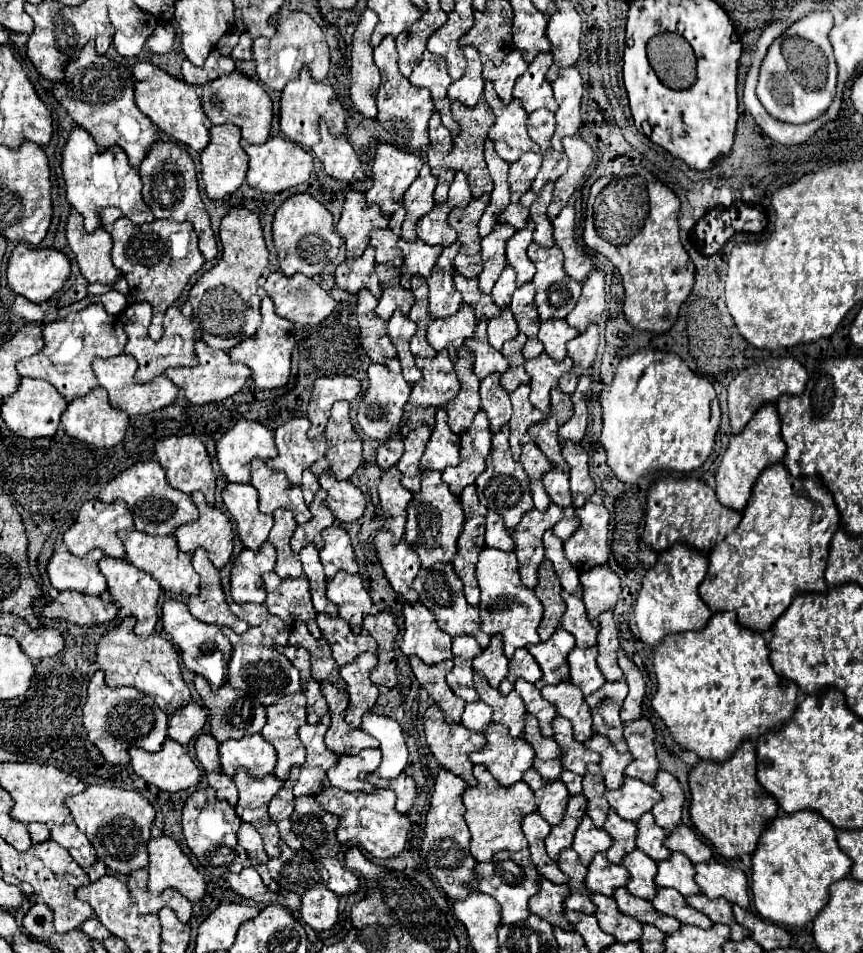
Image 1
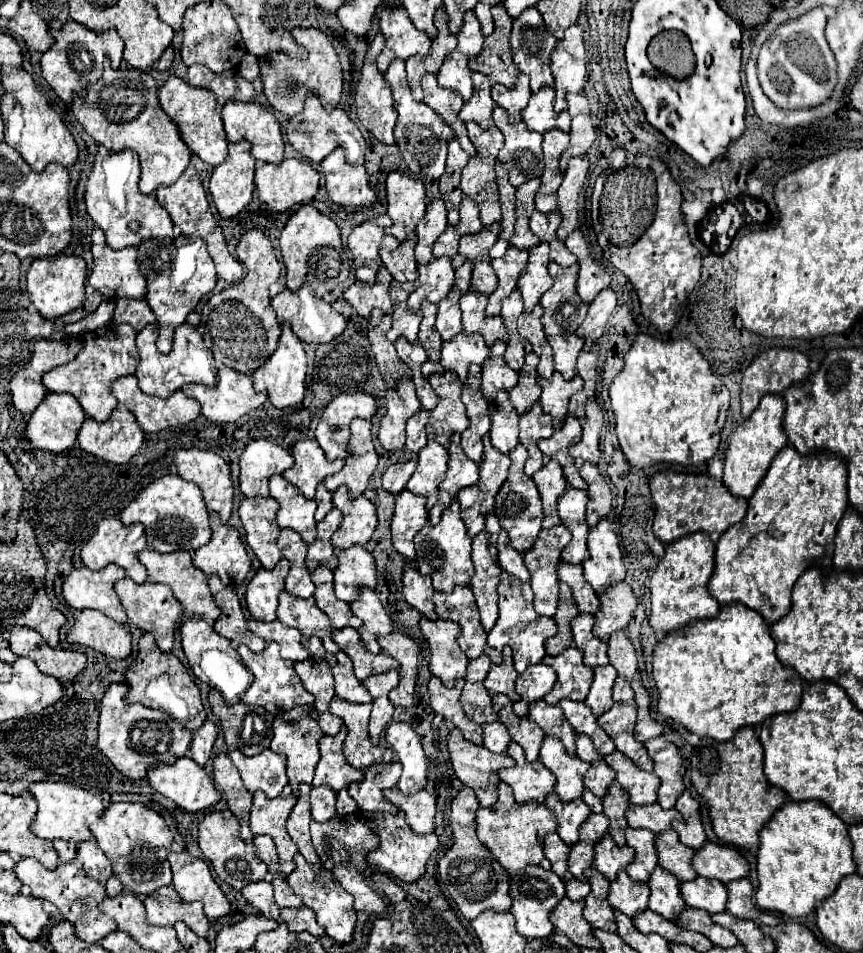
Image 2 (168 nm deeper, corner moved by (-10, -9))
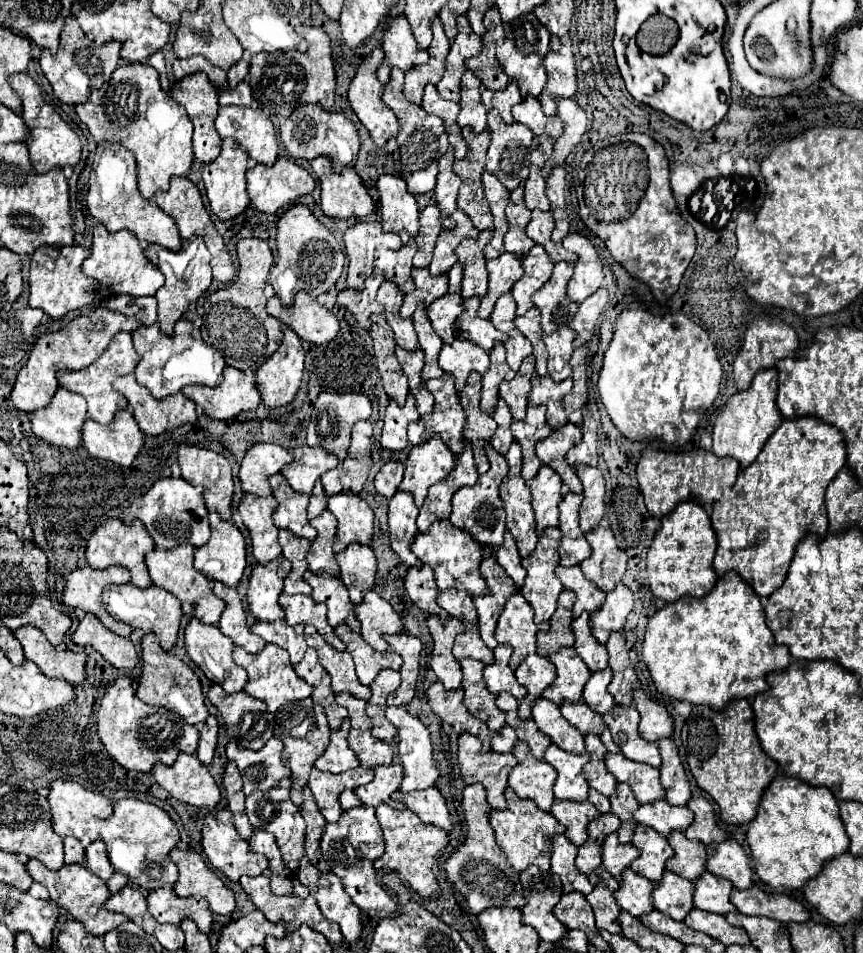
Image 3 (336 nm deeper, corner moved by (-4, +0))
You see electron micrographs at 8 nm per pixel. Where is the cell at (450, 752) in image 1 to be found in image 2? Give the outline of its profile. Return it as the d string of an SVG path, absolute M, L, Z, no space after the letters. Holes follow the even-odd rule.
M452 728L448 734L448 754L452 768L464 786L476 790L480 806L492 806L498 800L496 770L514 766L514 760L508 754L494 754L484 746L476 746L462 736L458 728Z

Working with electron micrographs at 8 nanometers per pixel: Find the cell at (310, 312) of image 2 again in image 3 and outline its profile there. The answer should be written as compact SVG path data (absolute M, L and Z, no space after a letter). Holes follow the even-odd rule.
M298 293L296 303L292 307L284 307L280 299L274 295L268 305L268 313L276 317L284 327L294 329L294 333L308 343L326 345L338 335L338 319L316 299L310 299L308 293Z

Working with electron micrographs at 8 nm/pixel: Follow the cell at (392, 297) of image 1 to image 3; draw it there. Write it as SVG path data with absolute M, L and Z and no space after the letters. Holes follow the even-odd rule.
M394 315L390 319L390 327L392 327L394 335L396 335L396 343L402 349L408 349L408 351L416 351L418 349L418 341L416 341L416 331L414 331L412 319L402 319L400 315Z

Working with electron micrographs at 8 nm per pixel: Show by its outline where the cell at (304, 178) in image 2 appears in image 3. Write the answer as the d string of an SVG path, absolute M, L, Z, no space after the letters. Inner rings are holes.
M280 157L276 161L276 165L272 165L272 167L254 165L252 169L246 171L246 181L248 181L248 195L252 201L252 207L266 215L274 215L276 211L294 205L302 195L312 193L316 187L316 181L308 173L308 169L304 169L302 165L298 165L296 161L286 159L286 157Z

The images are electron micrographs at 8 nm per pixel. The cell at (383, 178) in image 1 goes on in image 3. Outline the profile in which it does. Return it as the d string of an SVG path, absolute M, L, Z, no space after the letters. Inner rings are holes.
M382 175L376 183L382 209L382 227L388 233L396 233L404 243L418 233L418 205L414 195L408 193L404 179L394 175Z

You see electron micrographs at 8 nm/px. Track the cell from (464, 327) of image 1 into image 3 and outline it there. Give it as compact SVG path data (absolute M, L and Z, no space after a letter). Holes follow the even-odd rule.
M454 339L452 345L444 345L440 351L440 367L446 373L454 375L458 395L462 393L468 375L472 371L484 375L488 365L490 365L488 353L484 349L480 349L478 345L474 345L472 341Z

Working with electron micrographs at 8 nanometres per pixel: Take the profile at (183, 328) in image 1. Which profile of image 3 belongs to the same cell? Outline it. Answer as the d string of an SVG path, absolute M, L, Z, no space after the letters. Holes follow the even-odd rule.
M180 319L174 327L174 335L166 335L160 331L160 325L154 323L150 327L138 327L132 333L134 347L140 353L140 363L136 367L136 381L144 385L152 397L164 399L168 395L180 393L184 385L206 385L216 387L222 381L222 371L226 367L224 357L202 341L202 335L188 319Z

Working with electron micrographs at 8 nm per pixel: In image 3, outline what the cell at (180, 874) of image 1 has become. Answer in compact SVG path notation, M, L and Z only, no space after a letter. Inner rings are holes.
M172 849L170 859L178 865L180 879L174 885L176 895L180 897L192 897L192 895L202 895L208 899L210 909L218 915L230 915L236 907L234 893L224 885L224 881L208 869L204 859L192 851L180 851Z

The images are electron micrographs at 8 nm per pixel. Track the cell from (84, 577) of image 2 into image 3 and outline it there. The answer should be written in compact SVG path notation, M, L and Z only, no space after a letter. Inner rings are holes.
M78 567L76 571L70 573L66 587L64 587L64 605L68 607L78 607L82 611L94 613L108 629L120 637L130 637L132 627L114 621L104 605L102 605L102 589L112 583L128 583L130 573L124 567L108 567L108 569L90 569L90 567Z

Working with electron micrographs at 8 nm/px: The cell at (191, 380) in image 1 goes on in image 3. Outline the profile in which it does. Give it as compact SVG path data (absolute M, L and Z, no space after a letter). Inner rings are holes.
M226 367L224 381L218 387L188 385L182 393L192 399L212 419L232 419L238 413L252 411L260 405L260 393L256 389L254 373Z

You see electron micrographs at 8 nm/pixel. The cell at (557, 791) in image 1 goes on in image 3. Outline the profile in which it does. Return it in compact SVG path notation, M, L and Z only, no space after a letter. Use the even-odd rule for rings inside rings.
M554 801L552 805L552 815L566 827L564 835L578 847L586 841L588 821L592 821L592 817L598 817L598 813L600 811L590 801Z

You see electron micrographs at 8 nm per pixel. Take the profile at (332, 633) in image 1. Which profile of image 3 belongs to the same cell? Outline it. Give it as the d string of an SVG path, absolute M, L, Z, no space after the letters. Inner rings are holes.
M346 623L338 625L334 629L334 633L346 643L346 651L352 655L352 659L356 663L356 675L358 675L362 685L370 685L382 669L398 671L402 667L402 657L398 653L394 653L394 651L386 651L386 653L374 651L360 637L360 633L354 633Z

